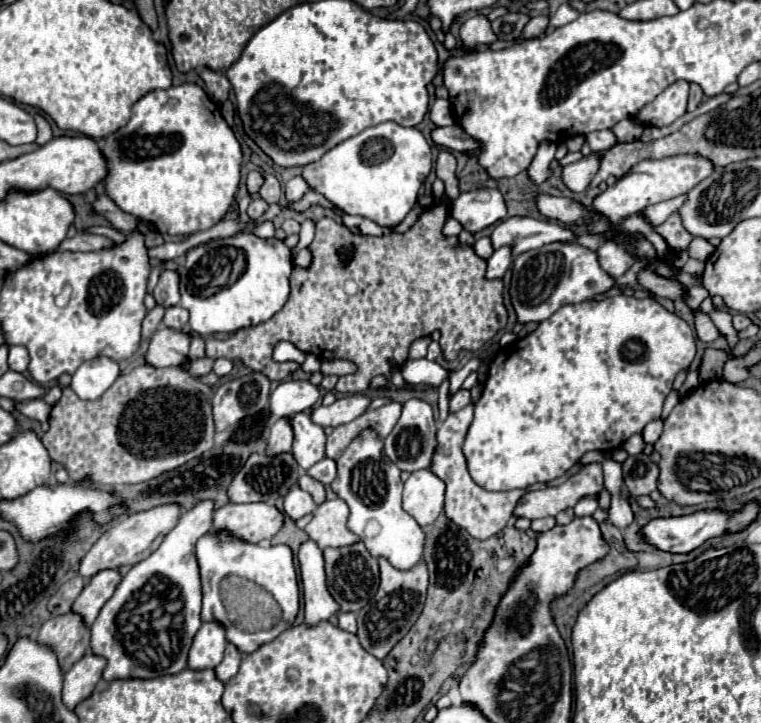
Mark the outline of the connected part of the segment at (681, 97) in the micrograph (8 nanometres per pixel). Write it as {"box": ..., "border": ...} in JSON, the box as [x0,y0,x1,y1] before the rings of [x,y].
{"box":[634,80,688,126],"border":[[[676,80],[662,94],[658,94],[648,106],[634,114],[644,126],[668,126],[686,112],[688,102],[688,82]]]}

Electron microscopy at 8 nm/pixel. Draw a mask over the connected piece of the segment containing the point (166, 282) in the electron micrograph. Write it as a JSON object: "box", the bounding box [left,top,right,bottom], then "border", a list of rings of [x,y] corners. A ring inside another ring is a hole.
{"box":[154,270,180,308],"border":[[[164,270],[160,274],[160,280],[154,288],[154,298],[156,298],[156,304],[164,306],[164,308],[170,308],[170,306],[176,306],[180,302],[180,294],[178,294],[178,274],[174,270]]]}

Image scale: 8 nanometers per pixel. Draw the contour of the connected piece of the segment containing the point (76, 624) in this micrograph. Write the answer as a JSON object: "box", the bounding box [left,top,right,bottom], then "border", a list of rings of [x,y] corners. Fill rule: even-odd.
{"box":[36,614,90,672],"border":[[[62,614],[42,624],[36,642],[46,644],[56,652],[62,672],[68,672],[90,646],[90,628],[84,626],[78,614]]]}

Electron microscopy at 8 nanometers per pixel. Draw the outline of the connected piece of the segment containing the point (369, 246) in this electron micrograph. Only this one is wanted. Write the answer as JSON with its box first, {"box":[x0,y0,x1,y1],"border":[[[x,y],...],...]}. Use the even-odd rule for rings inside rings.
{"box":[206,202,508,394],"border":[[[436,202],[422,210],[418,220],[406,230],[390,236],[364,236],[354,234],[348,226],[334,222],[332,218],[322,218],[316,222],[316,236],[308,246],[312,252],[312,264],[308,268],[292,266],[292,292],[288,302],[280,312],[276,312],[268,322],[260,326],[248,326],[238,330],[228,340],[206,338],[206,356],[242,360],[248,368],[266,374],[270,380],[284,380],[296,370],[294,362],[274,362],[272,350],[280,340],[292,342],[298,350],[310,352],[320,360],[352,360],[358,372],[352,376],[342,376],[336,384],[338,392],[360,394],[368,390],[372,376],[384,374],[390,378],[390,362],[402,366],[408,360],[408,348],[418,336],[430,336],[434,330],[442,332],[440,346],[444,358],[452,362],[460,350],[480,352],[508,322],[508,310],[504,306],[502,290],[504,282],[500,278],[484,278],[486,260],[476,256],[476,252],[460,244],[458,236],[446,238],[442,228],[450,216],[450,206]],[[354,282],[358,288],[354,294],[344,292],[344,284]]]}

